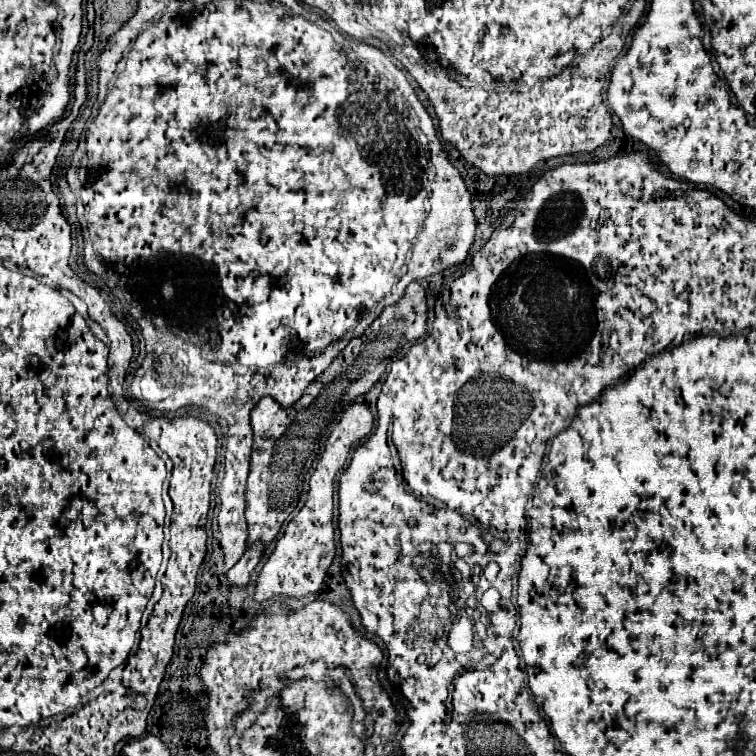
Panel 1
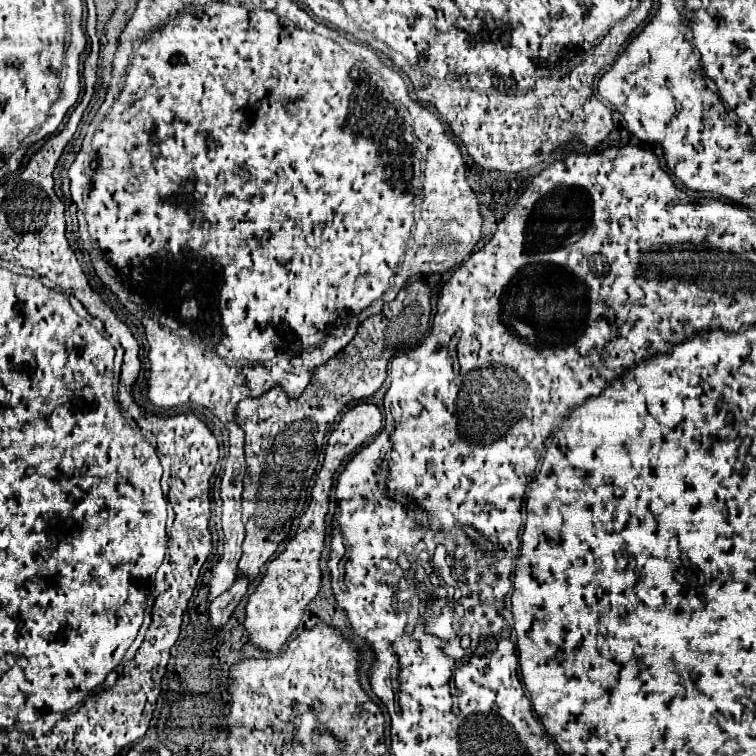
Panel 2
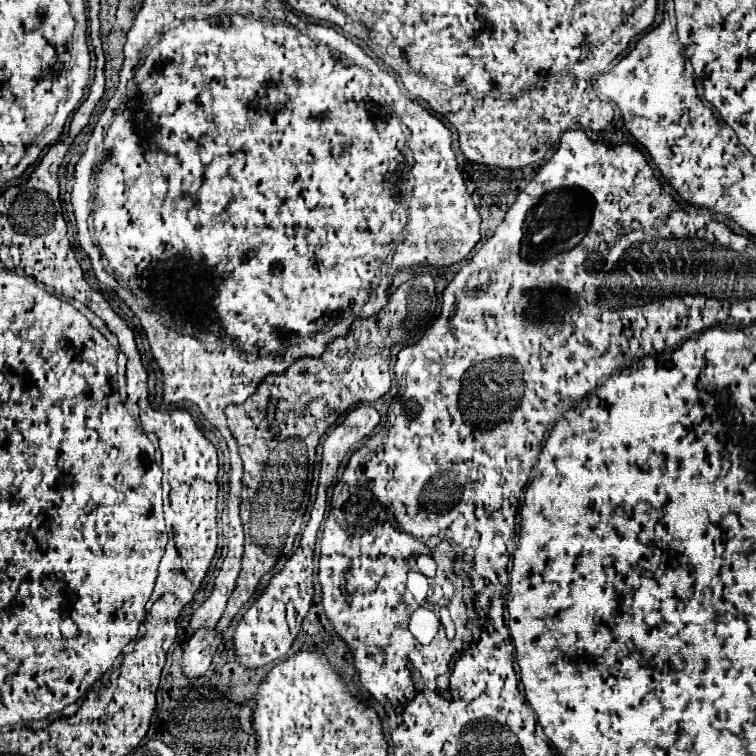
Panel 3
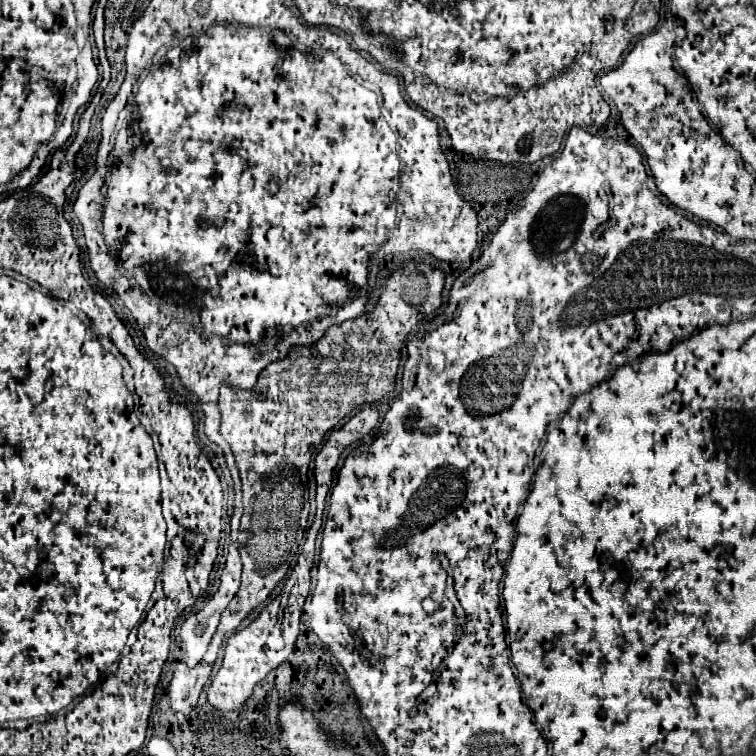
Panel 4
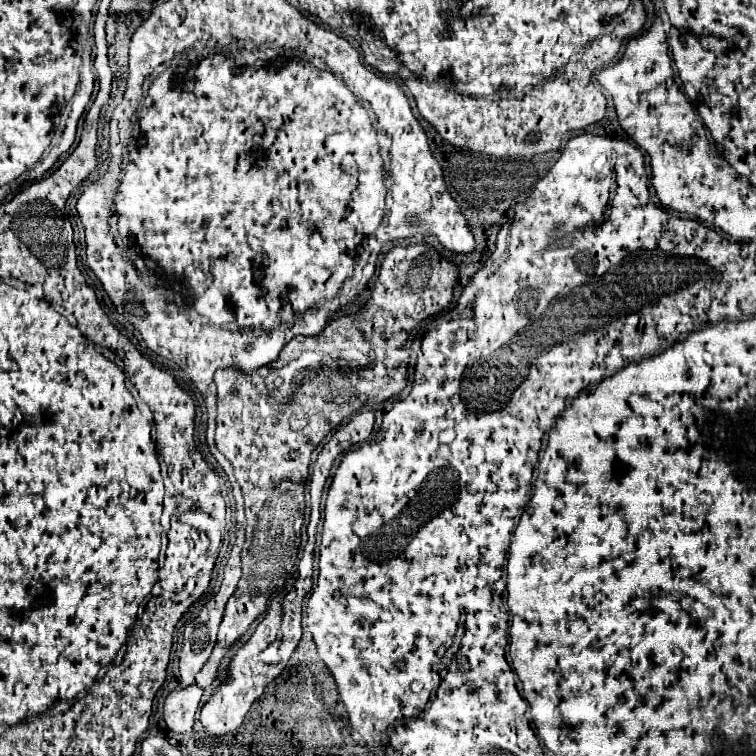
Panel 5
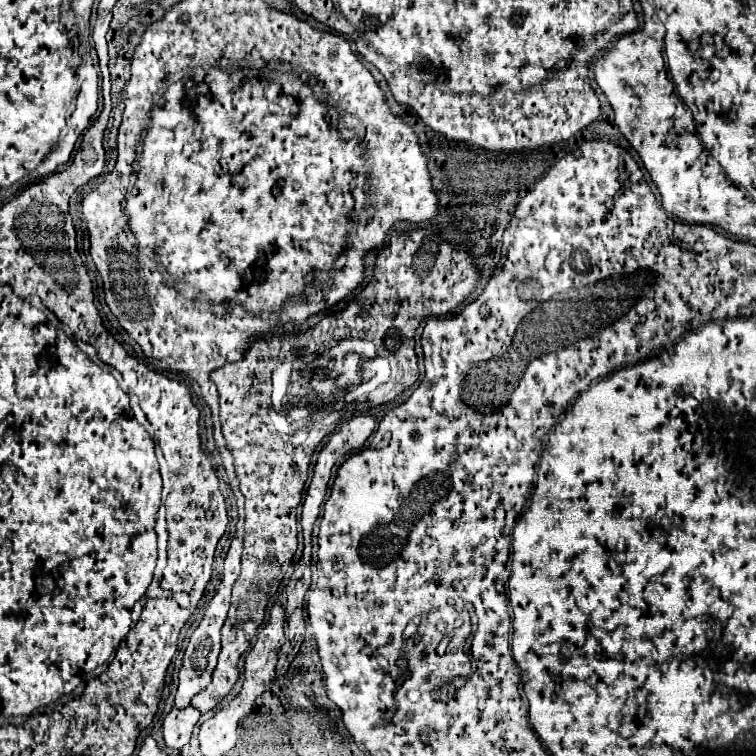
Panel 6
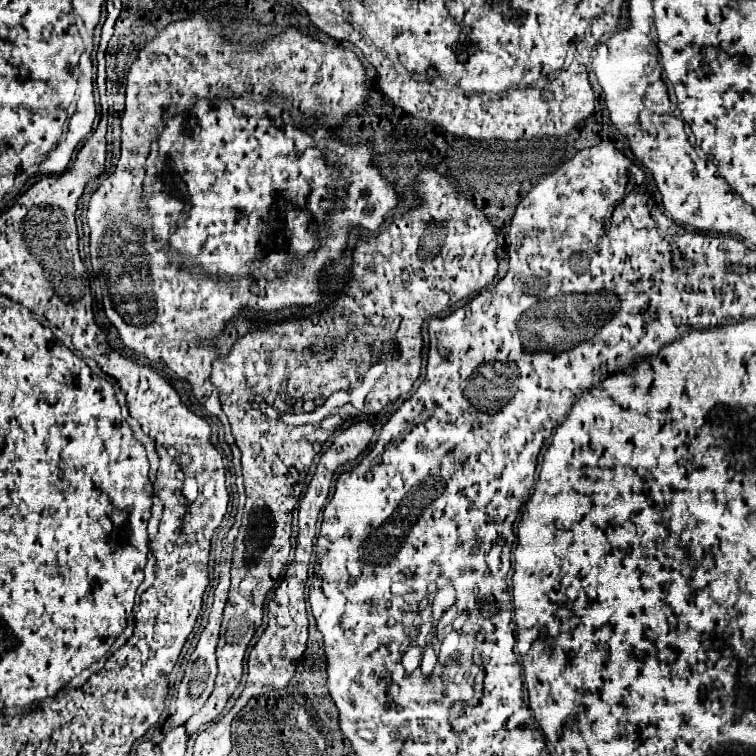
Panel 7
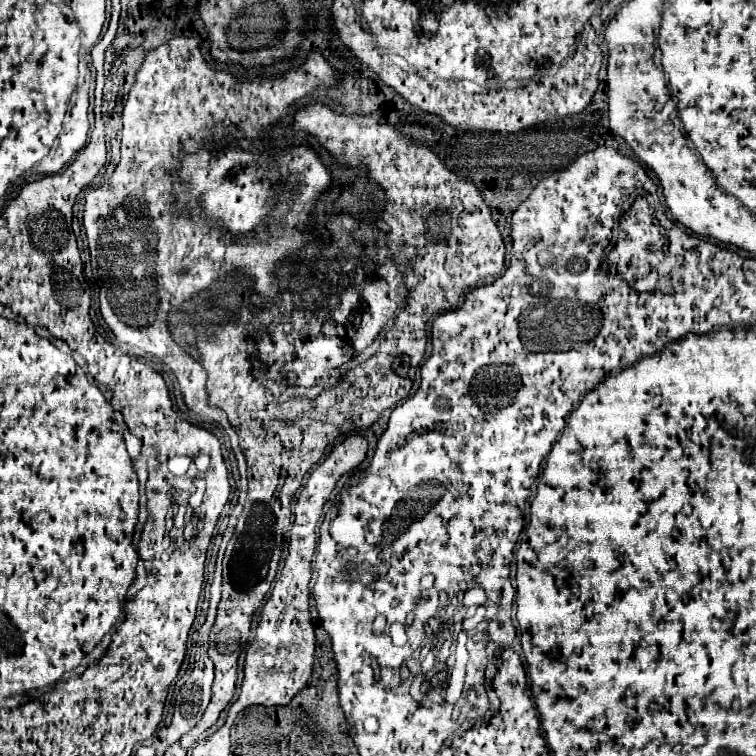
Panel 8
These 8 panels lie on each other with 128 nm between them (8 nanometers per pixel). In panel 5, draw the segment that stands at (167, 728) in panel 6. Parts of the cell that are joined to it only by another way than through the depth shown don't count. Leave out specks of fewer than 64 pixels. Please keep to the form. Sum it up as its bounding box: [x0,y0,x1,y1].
[164,684,202,734]

